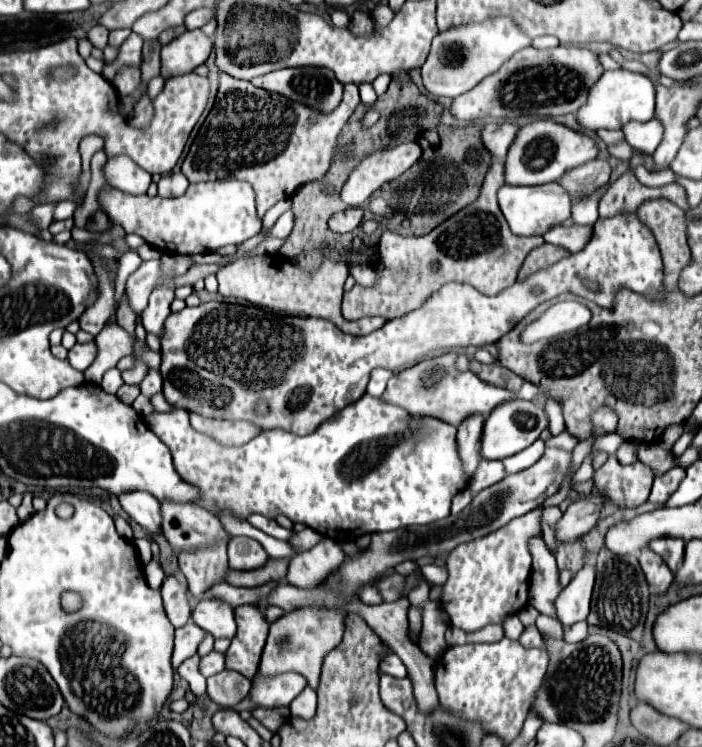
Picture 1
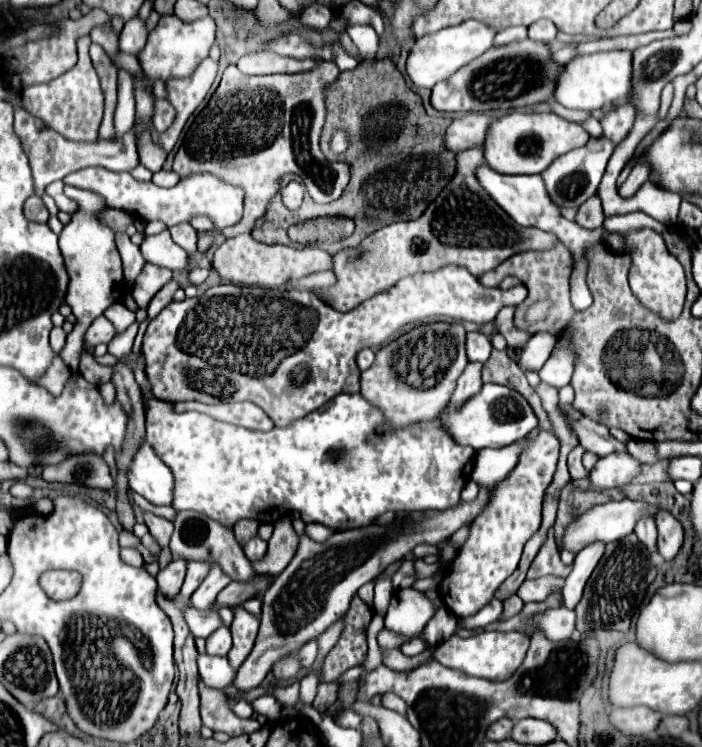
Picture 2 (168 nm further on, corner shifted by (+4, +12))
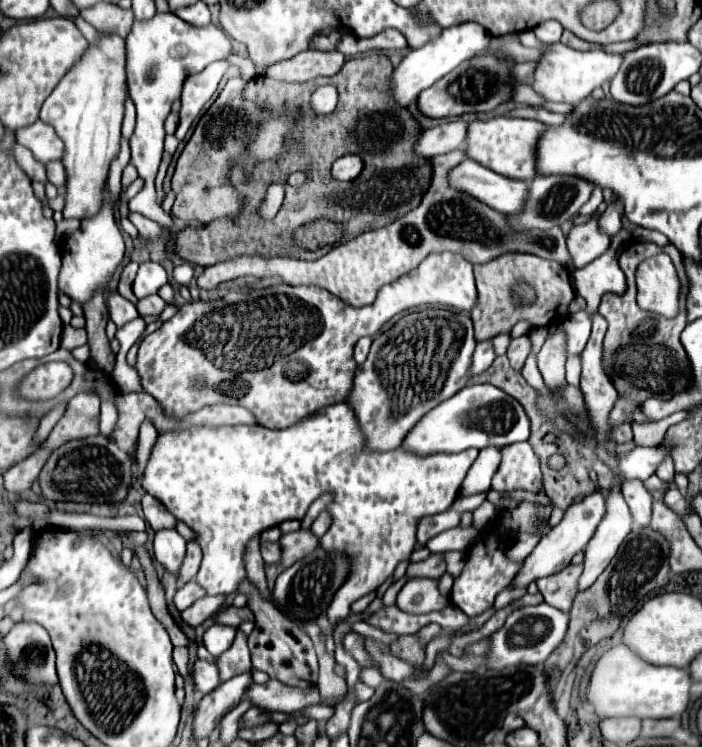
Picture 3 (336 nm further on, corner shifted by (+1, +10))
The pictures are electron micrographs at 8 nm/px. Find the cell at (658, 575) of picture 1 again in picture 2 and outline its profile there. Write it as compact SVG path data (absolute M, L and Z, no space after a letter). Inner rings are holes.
M642 516L636 522L634 532L648 546L650 552L656 552L656 524L654 524L654 518L652 516Z

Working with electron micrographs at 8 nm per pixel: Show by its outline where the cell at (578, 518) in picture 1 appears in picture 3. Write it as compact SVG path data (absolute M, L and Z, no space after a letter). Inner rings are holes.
M663 444L657 448L635 446L631 452L617 456L619 458L617 470L623 476L623 480L647 480L651 474L655 474L665 454L669 454L669 450Z

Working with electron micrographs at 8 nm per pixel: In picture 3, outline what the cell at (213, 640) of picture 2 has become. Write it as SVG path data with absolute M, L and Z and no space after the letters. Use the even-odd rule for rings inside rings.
M213 624L203 634L203 644L211 652L211 656L219 658L225 650L231 648L233 638L235 638L235 632L237 632L237 628L231 628L231 626L215 626Z

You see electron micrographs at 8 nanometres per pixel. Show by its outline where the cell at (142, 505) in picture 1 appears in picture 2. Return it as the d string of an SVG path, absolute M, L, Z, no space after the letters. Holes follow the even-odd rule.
M150 512L144 514L144 520L146 520L146 526L150 530L150 534L154 536L154 540L160 544L160 548L168 548L168 540L172 536L172 522L166 520L166 518L160 518L160 516L154 516Z

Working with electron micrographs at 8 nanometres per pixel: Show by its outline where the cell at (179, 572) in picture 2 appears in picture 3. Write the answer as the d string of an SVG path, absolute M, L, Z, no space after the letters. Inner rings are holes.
M193 540L193 542L187 544L187 554L185 554L185 560L183 560L181 568L179 568L179 582L185 584L185 582L193 580L197 570L199 570L199 564L201 564L201 548Z

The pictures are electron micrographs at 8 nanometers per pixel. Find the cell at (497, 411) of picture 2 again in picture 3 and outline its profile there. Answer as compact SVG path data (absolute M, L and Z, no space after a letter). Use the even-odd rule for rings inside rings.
M469 384L453 398L441 402L435 410L427 412L415 430L403 440L403 448L409 448L421 456L435 452L463 452L467 448L509 446L531 436L531 422L523 406L503 390L491 384Z

